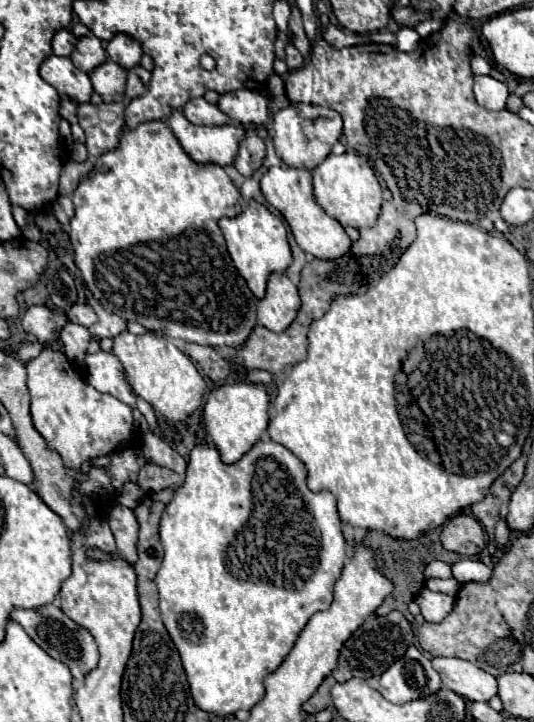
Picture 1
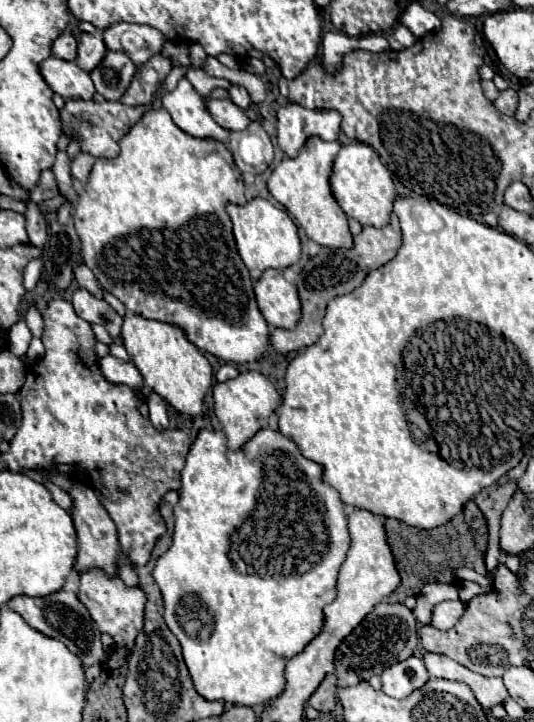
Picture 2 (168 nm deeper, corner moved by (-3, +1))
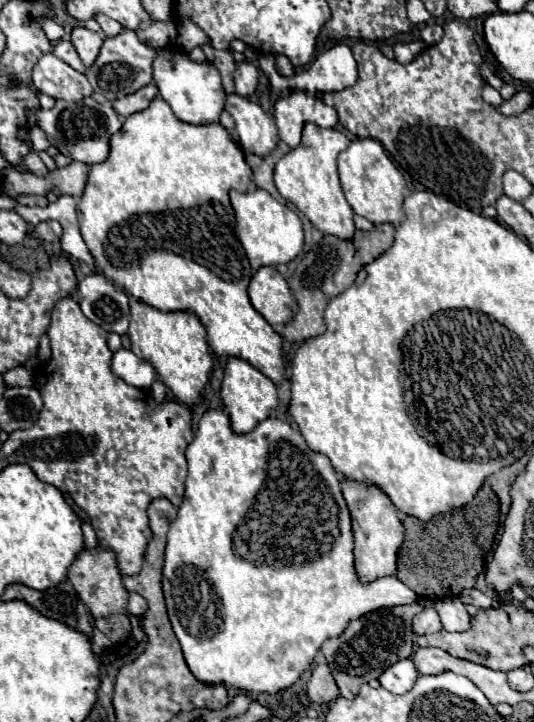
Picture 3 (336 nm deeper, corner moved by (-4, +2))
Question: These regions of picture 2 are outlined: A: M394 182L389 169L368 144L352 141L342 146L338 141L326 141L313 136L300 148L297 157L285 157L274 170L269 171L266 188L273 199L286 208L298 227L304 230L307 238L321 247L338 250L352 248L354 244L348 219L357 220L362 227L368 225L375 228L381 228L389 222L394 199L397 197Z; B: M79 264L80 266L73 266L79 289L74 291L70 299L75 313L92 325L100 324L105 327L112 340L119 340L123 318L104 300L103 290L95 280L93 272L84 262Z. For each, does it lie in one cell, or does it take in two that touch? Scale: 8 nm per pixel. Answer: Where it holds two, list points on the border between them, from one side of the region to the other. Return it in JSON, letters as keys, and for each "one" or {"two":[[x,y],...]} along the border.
{"A":{"two":[[342,146],[332,161],[328,181],[334,200],[348,218]]},"B":{"two":[[79,289],[86,289],[96,297],[103,299]]}}

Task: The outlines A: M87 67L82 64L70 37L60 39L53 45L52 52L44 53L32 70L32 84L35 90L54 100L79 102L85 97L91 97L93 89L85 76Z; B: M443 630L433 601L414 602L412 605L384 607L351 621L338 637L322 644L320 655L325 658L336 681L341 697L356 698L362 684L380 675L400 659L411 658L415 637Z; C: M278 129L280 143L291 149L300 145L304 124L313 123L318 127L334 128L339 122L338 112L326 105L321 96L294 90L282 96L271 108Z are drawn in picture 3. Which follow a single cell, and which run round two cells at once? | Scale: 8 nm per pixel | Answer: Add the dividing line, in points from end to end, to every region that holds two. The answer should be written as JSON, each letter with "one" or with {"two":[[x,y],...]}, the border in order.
{"A":{"two":[[51,52],[68,63],[84,74]]},"B":{"two":[[422,601],[422,608],[411,619],[411,631],[414,638]]},"C":"one"}

